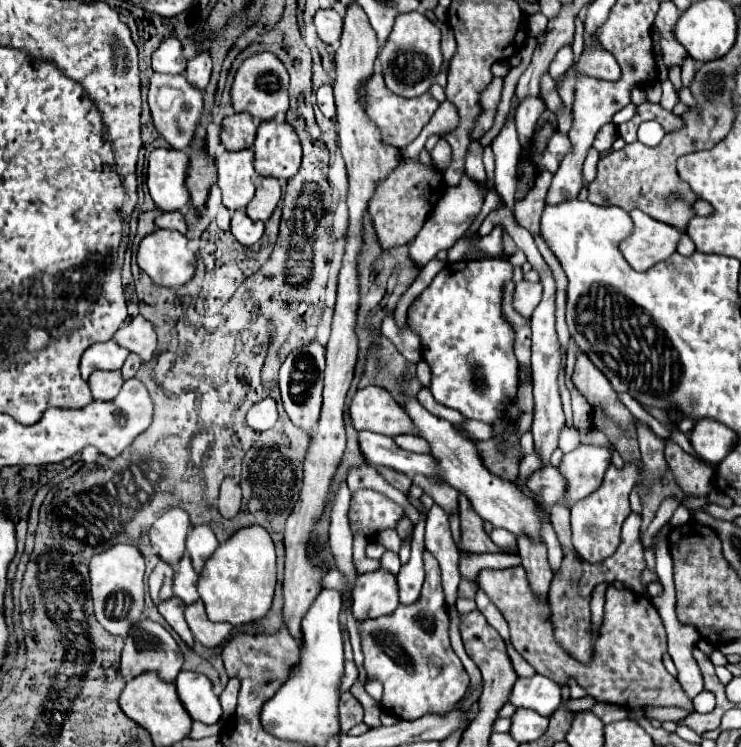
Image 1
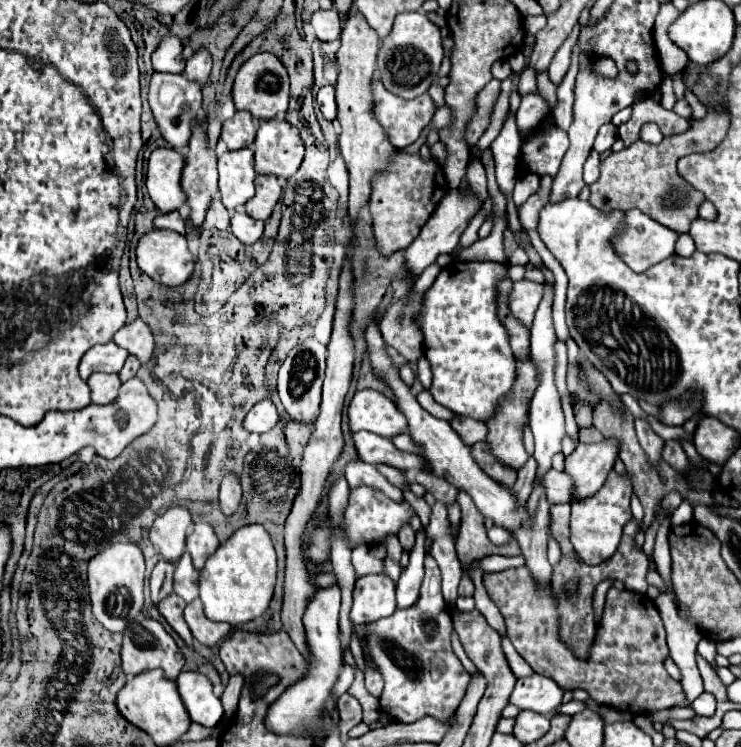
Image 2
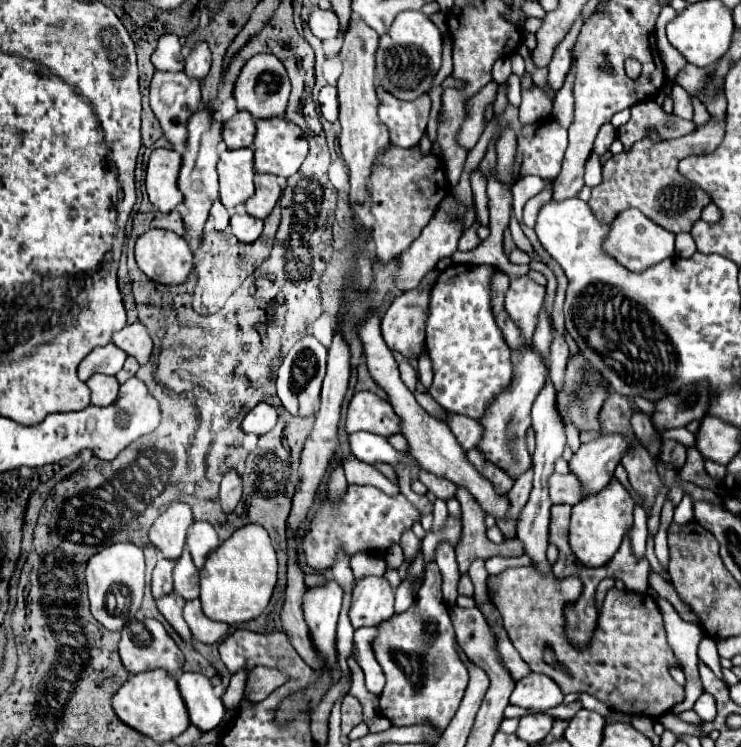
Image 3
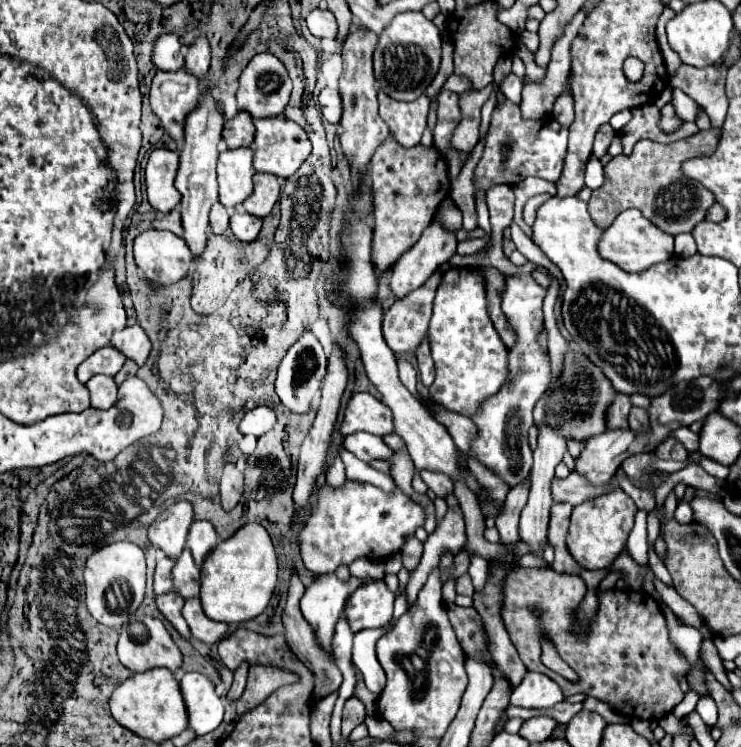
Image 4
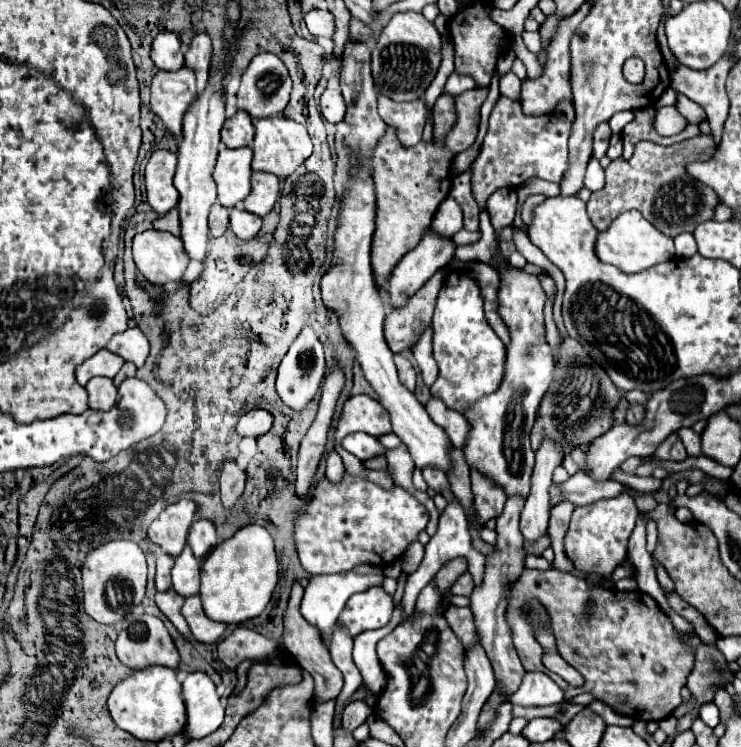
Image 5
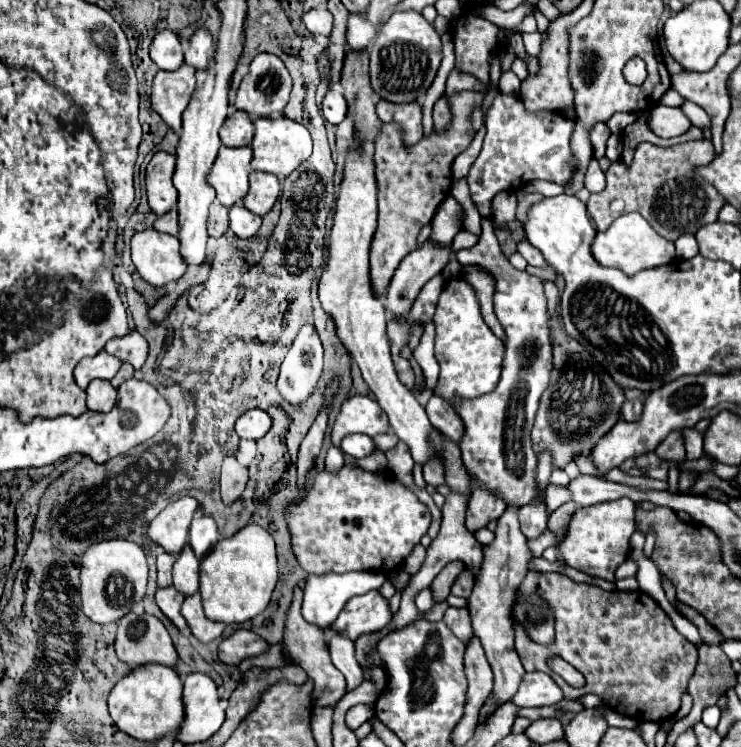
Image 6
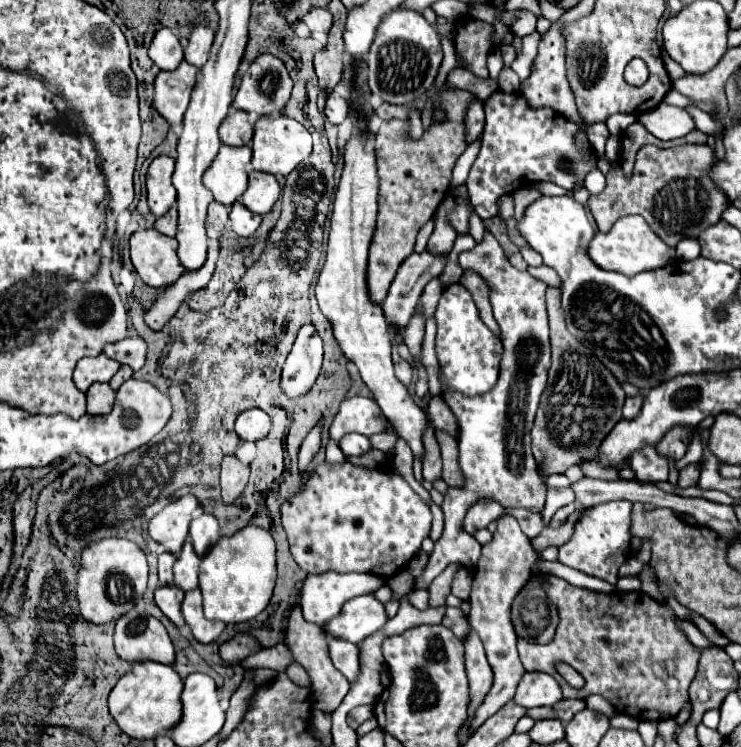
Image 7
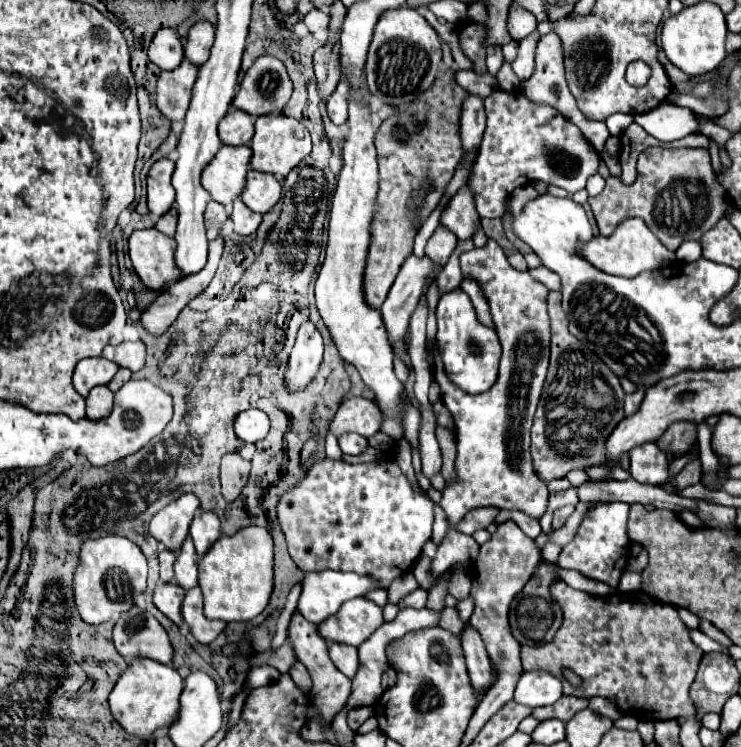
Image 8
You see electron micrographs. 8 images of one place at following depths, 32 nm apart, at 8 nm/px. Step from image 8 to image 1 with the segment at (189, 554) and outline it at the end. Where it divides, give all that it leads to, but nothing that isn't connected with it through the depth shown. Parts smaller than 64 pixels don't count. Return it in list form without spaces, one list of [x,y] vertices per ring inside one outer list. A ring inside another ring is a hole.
[[[184,554],[182,560],[176,566],[176,574],[174,574],[174,594],[184,602],[184,604],[194,604],[200,596],[198,596],[198,588],[196,588],[196,580],[198,574],[194,572],[192,564],[190,564],[190,556]]]

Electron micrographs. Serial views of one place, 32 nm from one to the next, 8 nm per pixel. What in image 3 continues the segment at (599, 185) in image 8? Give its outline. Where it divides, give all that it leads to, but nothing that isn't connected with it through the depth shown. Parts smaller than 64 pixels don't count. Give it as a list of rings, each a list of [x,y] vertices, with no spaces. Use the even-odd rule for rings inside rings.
[[[592,152],[590,158],[588,158],[588,162],[586,162],[586,172],[584,172],[584,182],[586,182],[586,186],[596,186],[596,184],[600,184],[600,180],[602,180],[602,170],[600,170],[600,166],[602,166],[602,162],[600,162],[598,154]]]

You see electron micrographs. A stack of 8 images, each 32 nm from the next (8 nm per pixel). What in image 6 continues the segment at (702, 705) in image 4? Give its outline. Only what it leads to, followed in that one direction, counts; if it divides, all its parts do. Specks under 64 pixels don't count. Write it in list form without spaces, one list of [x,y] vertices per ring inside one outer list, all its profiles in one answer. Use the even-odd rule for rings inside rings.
[[[706,706],[704,712],[702,712],[702,722],[708,728],[716,728],[718,720],[720,720],[720,708],[718,706]]]

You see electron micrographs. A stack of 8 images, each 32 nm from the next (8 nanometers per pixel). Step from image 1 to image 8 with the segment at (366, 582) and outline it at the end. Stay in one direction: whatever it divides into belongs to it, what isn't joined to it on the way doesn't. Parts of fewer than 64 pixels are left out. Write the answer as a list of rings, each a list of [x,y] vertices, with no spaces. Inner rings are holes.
[[[358,596],[354,600],[348,600],[340,608],[340,612],[332,616],[332,620],[320,624],[318,630],[324,638],[358,646],[382,624],[384,624],[382,606],[372,602],[370,598]]]

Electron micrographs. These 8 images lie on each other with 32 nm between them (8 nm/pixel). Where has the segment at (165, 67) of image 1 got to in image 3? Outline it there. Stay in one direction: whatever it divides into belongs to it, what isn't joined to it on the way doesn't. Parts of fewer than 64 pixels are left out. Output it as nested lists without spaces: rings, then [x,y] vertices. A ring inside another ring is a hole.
[[[164,34],[158,40],[158,46],[152,54],[152,64],[160,72],[180,72],[184,70],[184,58],[180,54],[182,44],[180,38],[174,34]]]

